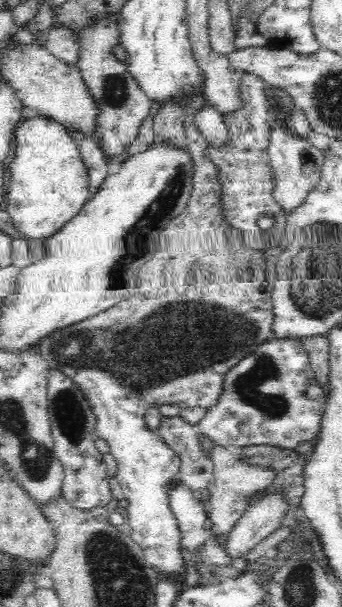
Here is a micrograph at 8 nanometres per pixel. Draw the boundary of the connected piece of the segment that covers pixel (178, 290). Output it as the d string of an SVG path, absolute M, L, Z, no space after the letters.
M198 89L196 95L192 95L190 99L190 107L185 111L186 117L184 118L185 135L187 138L187 152L192 160L192 191L190 191L190 197L186 201L186 207L184 211L180 212L180 215L172 218L172 221L167 223L167 226L160 231L157 239L157 247L155 254L152 255L152 259L149 259L144 265L140 266L136 287L125 297L121 302L118 302L115 306L107 309L106 312L95 315L92 319L86 319L80 323L72 325L72 327L66 327L66 329L60 331L54 331L50 333L48 339L42 339L38 347L38 353L43 359L48 361L51 370L59 370L64 372L74 383L78 384L78 388L82 390L82 394L86 397L86 400L90 403L93 412L97 419L96 433L98 437L104 439L109 444L109 453L114 456L117 464L116 479L119 481L123 494L128 499L128 516L126 522L132 530L130 532L131 538L142 548L146 561L154 568L154 571L158 572L162 577L174 578L180 588L186 588L186 576L187 576L187 565L185 559L181 554L181 531L176 519L176 516L172 513L170 507L170 490L178 483L180 483L178 475L180 475L181 460L178 458L178 454L172 450L172 448L166 445L166 442L158 435L157 432L151 432L146 428L146 422L144 422L144 412L152 407L158 409L164 405L178 405L185 408L205 408L208 410L210 407L214 407L216 403L219 403L220 397L222 397L222 391L224 391L224 378L232 370L232 367L236 367L244 357L252 355L260 345L272 341L272 283L268 282L265 277L265 261L264 261L264 250L252 249L248 245L248 241L243 238L242 232L235 227L232 227L228 220L224 217L223 207L221 199L223 198L223 187L219 182L219 169L216 164L212 163L212 160L207 155L207 149L209 148L208 142L204 140L204 137L198 132L198 128L194 125L194 116L199 108L206 103L204 99L204 91Z

